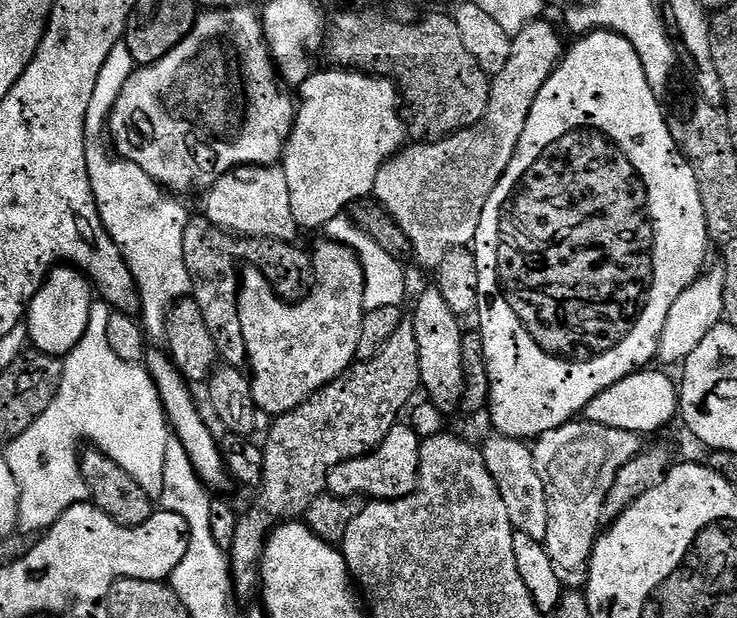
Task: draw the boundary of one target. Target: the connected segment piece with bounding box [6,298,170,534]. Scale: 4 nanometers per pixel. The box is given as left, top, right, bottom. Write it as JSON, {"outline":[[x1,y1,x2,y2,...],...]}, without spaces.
{"outline":[[96,298,92,301,92,309,90,310,90,322,86,326,86,334,82,338,82,342,78,342,78,346,74,346,74,350,63,357,62,378,58,386,58,394,54,398,54,402,50,402,50,406,46,406,46,410,36,419,30,427,22,434,18,434,18,438,14,438,6,446,6,455,8,457,8,465,16,479,16,485,20,487,20,497,18,499,17,529,30,534,47,531,58,520,58,518,70,508,72,505,83,503,89,499,88,487,85,480,81,476,80,470,80,443,83,440,89,440,93,449,105,452,111,460,118,462,118,466,122,466,122,470,126,470,126,474,130,474,134,478,134,482,138,482,138,486,142,486,142,490,146,490,146,494,153,498,158,498,162,494,162,470,166,466,166,442,170,439,170,425,168,417,164,414,164,407,160,401,160,395,156,389,156,383,152,381,152,375,148,373,147,367,140,364,131,364,130,362,122,362,122,358,118,358,118,354,114,354,114,350,110,350,110,342,106,338,106,322,110,322,113,309,105,304,103,299]]}

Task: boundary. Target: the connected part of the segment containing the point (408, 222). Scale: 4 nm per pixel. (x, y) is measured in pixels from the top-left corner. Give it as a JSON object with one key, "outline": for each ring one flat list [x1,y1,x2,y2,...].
{"outline":[[544,18,531,20,522,31,513,35,506,70,491,77,488,109,477,124,441,140,416,142,413,148,405,147,378,170,378,178,372,187,375,203,387,210,394,222,402,226,402,230,406,230,406,238,410,238,412,243,415,263,420,263,424,268,439,269,442,258,451,248,469,247,476,239,482,210,486,210,486,202,490,202,494,186,498,186,502,174,506,174,506,166,510,166,518,150,518,138,522,138,522,130,526,130,526,118,530,118,534,98,538,98,538,90,546,86,550,74,566,51,566,44,560,41,555,26,546,21]]}

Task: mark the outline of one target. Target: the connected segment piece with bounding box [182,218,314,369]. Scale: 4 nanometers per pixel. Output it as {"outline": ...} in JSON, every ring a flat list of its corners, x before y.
{"outline":[[206,218,189,219,182,238,182,254,186,270,192,279,191,299,198,302,202,318,206,318,206,330,214,338,217,357,229,368,243,369,248,355,242,338,242,322,238,318,238,268,236,260,245,260,245,265,261,269,272,283,272,288,284,300,296,302,309,291,314,280,312,257,307,251,295,248,295,243,286,240,257,240,237,238,222,228,215,228]]}

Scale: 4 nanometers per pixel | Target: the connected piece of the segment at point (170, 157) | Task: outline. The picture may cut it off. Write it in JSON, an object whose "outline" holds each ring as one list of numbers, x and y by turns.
{"outline":[[241,6,238,8,214,8,204,10,197,15,196,24,162,58,153,64,146,64,137,67,122,86,122,94,118,94,118,102,114,102,112,116,108,120,108,132,110,133,110,144,114,149,115,155,121,160,134,162,134,166,142,166,151,180,163,186,169,193,180,194,176,192,192,192,195,188,207,190,215,186,222,177,228,172,233,172,236,168,245,166,272,166,277,163,284,155,284,141,288,139,288,134,292,130,292,124,296,121,296,104,283,92,282,81,278,75,278,69,272,58,272,51,268,49,268,43,264,41,264,25,261,17,252,8]]}

